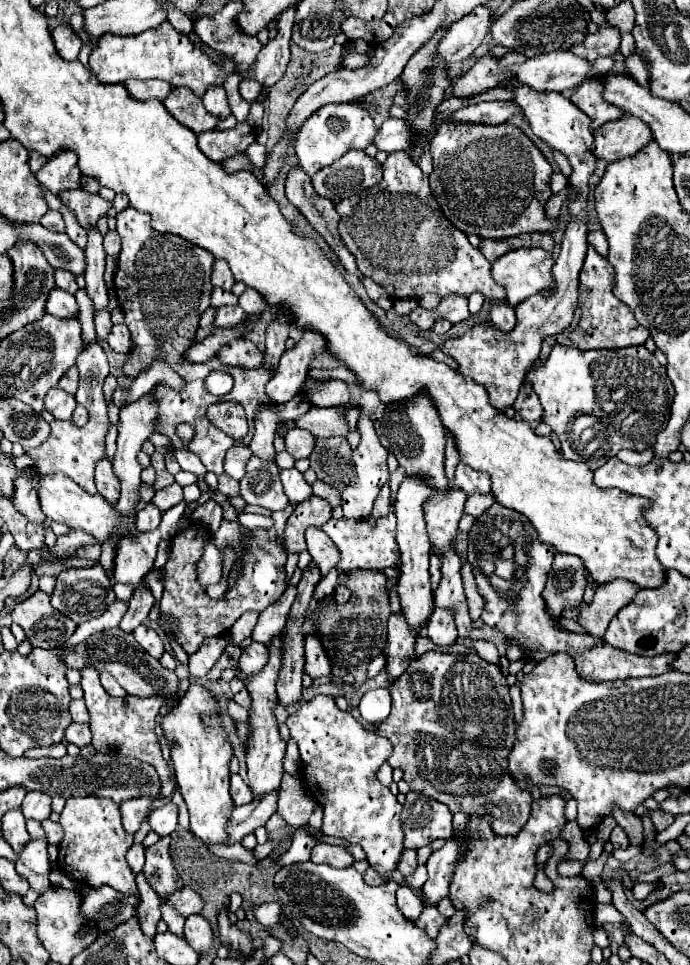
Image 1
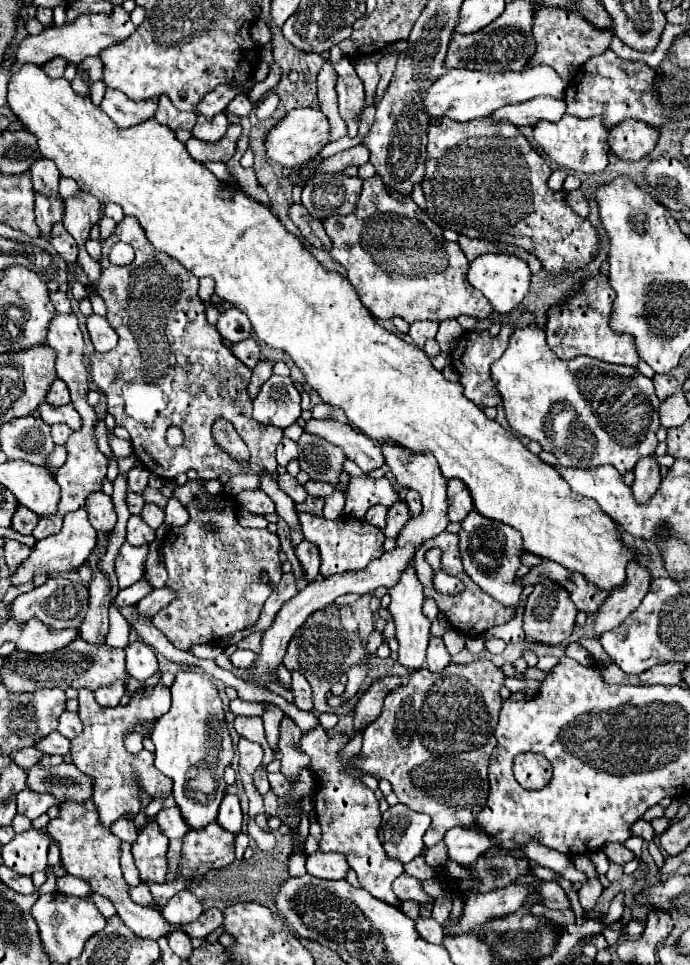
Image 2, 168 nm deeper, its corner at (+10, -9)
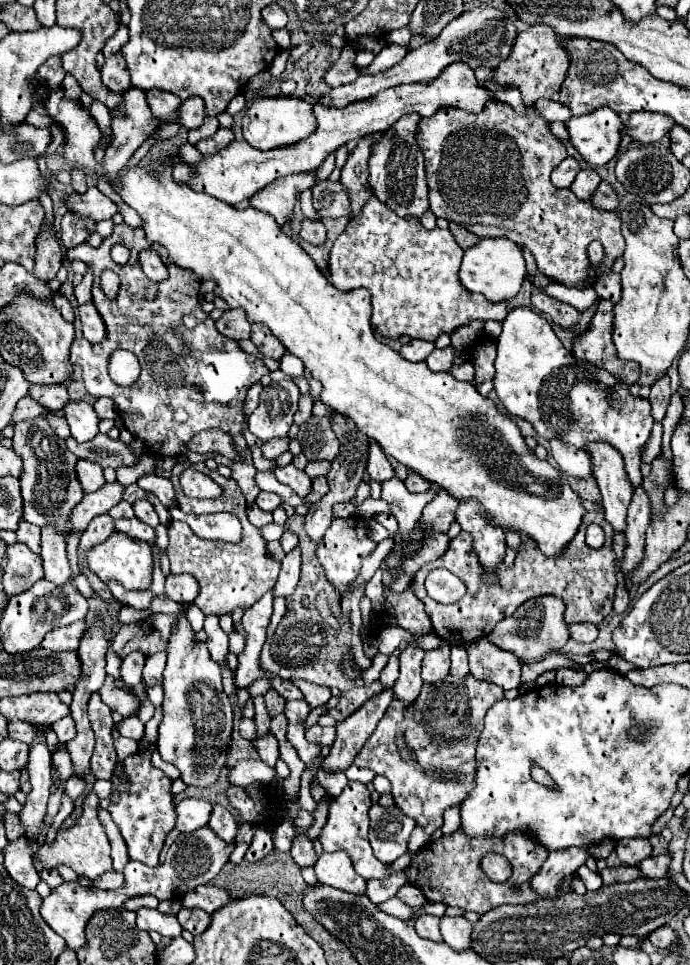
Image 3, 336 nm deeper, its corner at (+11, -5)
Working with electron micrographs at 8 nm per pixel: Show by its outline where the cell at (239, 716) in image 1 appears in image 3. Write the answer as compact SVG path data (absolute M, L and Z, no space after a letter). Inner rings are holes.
M262 695L255 697L253 703L255 707L254 721L257 728L257 737L261 737L261 735L265 735L265 733L269 731L271 717L269 717L269 713L267 713Z

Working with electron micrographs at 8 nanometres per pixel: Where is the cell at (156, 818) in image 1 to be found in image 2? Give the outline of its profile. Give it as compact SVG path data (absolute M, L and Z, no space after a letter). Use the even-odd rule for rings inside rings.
M176 807L170 809L160 809L158 815L154 817L154 823L158 823L160 831L168 837L168 839L182 839L190 827L184 823L180 811Z

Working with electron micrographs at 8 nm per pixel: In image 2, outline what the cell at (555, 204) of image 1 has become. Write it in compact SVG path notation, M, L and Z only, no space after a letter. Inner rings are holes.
M580 189L570 191L564 201L566 201L566 205L568 205L574 213L578 213L580 217L586 217L586 215L588 215L588 201L586 201L586 197L584 197L584 193L582 193Z

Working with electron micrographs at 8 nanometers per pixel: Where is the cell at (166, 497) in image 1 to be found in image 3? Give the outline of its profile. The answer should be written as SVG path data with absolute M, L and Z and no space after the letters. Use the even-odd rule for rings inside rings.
M135 501L133 503L133 509L135 509L135 517L151 527L157 527L159 525L159 517L153 509L153 505L149 501Z

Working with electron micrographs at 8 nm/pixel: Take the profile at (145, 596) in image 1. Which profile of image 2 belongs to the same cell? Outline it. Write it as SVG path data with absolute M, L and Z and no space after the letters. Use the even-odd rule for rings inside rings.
M162 587L162 589L154 589L150 595L146 595L144 599L140 599L134 607L136 607L138 615L152 617L156 611L160 611L162 607L166 607L166 603L170 603L172 599L174 599L174 593L168 587Z

